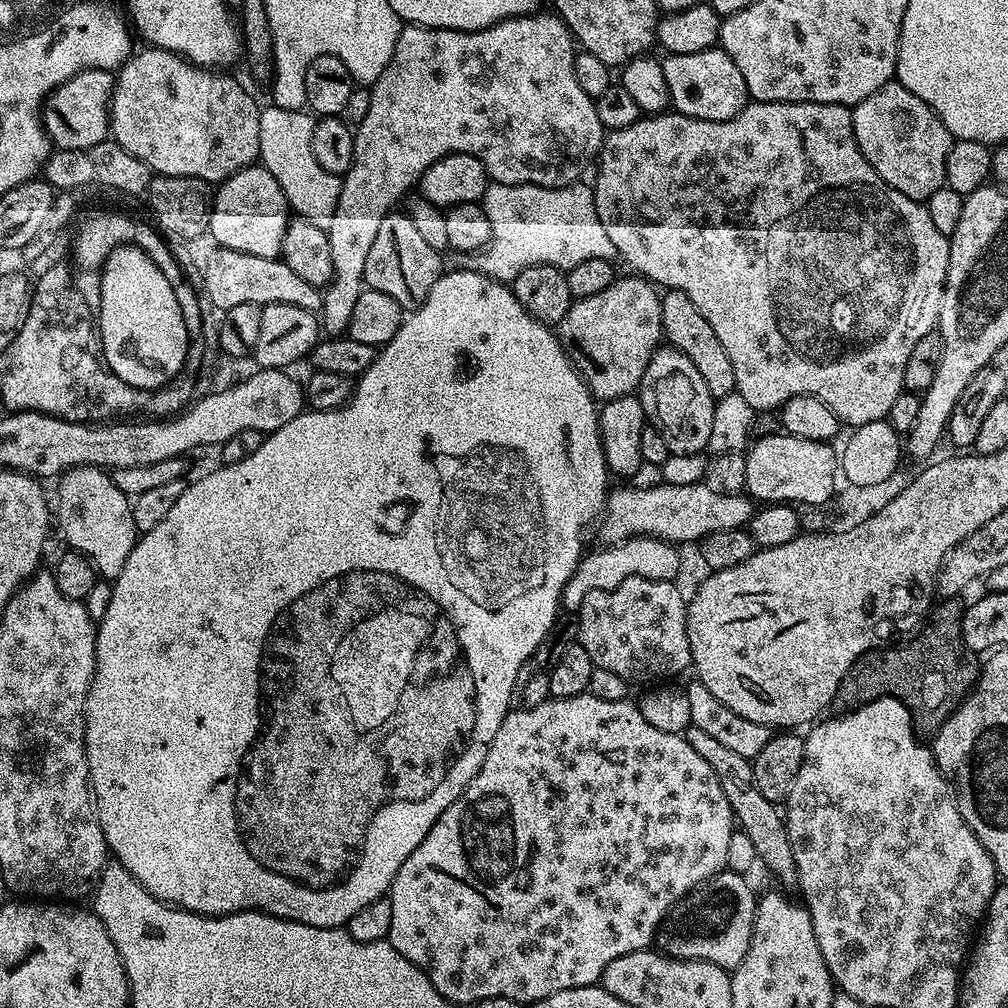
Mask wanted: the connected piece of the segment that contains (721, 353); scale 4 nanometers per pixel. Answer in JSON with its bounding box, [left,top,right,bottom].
[660,289,736,398]

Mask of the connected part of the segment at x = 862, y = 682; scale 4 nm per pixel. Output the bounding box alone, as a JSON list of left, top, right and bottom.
[832,603,982,742]

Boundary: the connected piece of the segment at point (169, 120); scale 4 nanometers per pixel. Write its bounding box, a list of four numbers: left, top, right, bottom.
[110,46,261,182]

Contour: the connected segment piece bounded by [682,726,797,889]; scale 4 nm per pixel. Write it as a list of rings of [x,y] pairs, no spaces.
[[[689,726],[685,728],[682,735],[686,742],[690,742],[690,746],[694,746],[694,751],[700,757],[710,762],[710,770],[718,774],[722,794],[726,794],[726,802],[730,802],[733,821],[738,825],[739,831],[744,832],[746,838],[750,838],[750,842],[754,842],[759,863],[765,864],[785,884],[783,885],[785,889],[795,889],[797,887],[796,863],[788,837],[785,813],[777,805],[772,804],[770,798],[766,798],[758,791],[758,782],[754,782],[751,760],[742,758],[742,754],[729,750],[727,746],[721,746],[711,734],[705,734],[703,730]]]

